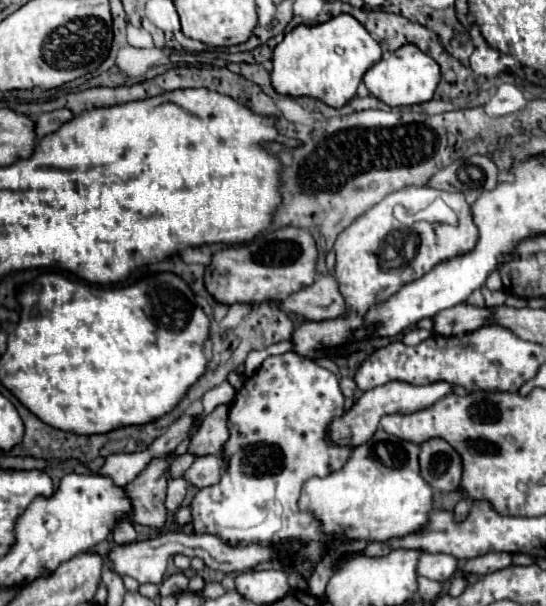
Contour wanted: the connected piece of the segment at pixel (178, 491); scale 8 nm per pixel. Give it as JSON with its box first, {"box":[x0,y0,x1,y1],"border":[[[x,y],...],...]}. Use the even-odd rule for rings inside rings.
{"box":[165,476,189,510],"border":[[[181,476],[181,478],[173,478],[169,480],[169,488],[167,488],[167,500],[165,500],[165,506],[167,510],[177,510],[185,498],[185,492],[187,492],[187,486],[189,482]]]}

